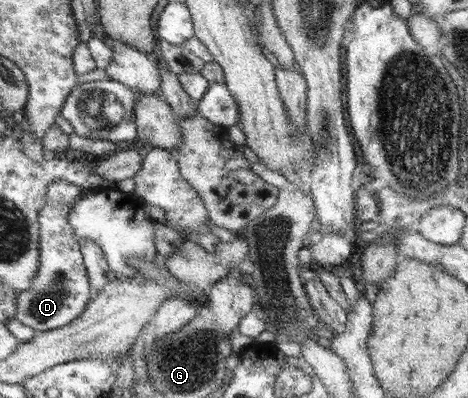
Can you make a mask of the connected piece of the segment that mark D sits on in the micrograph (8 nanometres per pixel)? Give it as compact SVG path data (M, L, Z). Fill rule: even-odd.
M48 197L39 214L41 265L37 277L32 281L32 288L21 292L17 298L16 316L17 320L37 332L67 327L74 320L80 319L88 306L99 296L97 290L91 286L80 238L68 218L73 205L63 205Z

